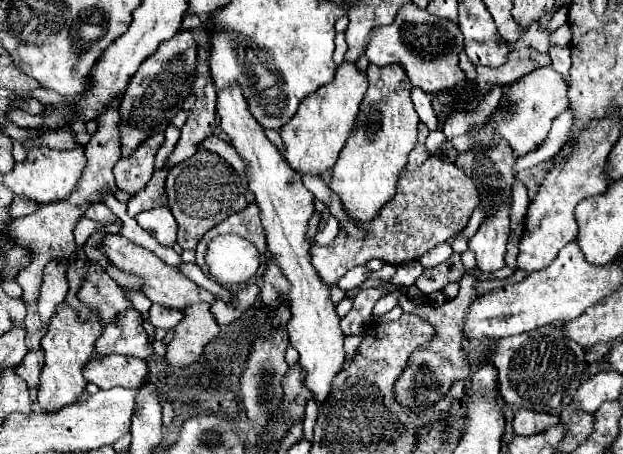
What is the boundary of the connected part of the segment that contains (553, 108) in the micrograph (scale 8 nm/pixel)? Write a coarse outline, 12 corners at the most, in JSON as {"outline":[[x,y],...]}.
{"outline":[[551,66],[515,80],[477,136],[459,152],[501,136],[515,158],[541,146],[569,108],[567,82]]}

